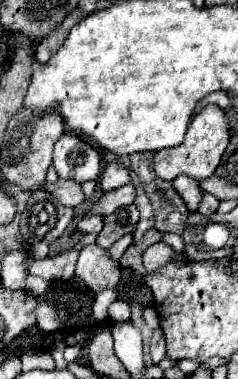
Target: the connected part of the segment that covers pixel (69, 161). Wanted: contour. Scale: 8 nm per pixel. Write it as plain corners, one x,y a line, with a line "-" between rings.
62,134
54,146
54,168
60,178
82,184
100,176
100,156
78,136

